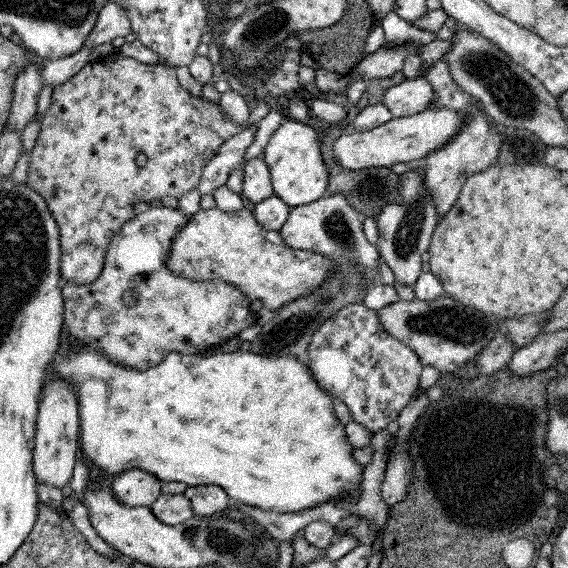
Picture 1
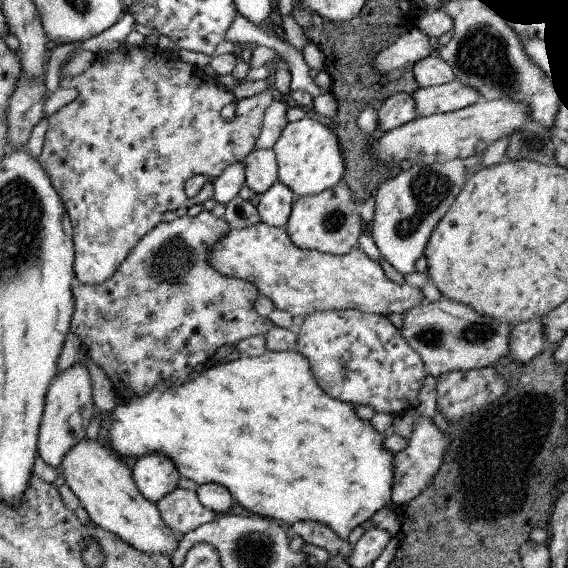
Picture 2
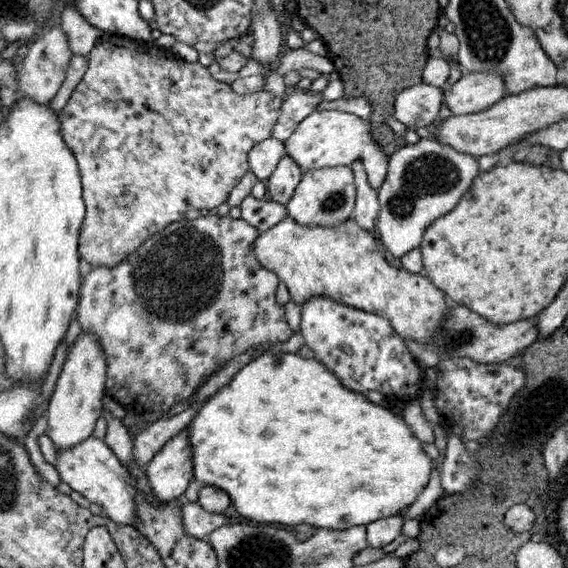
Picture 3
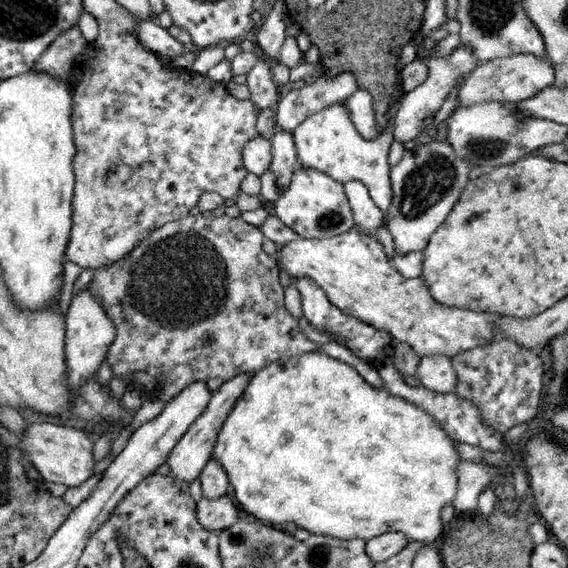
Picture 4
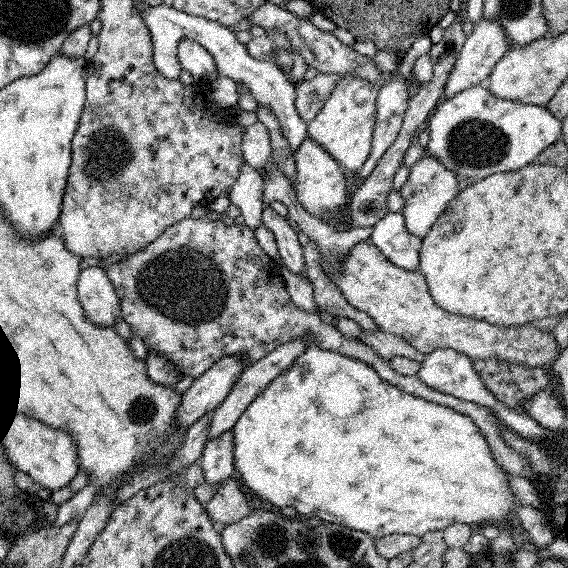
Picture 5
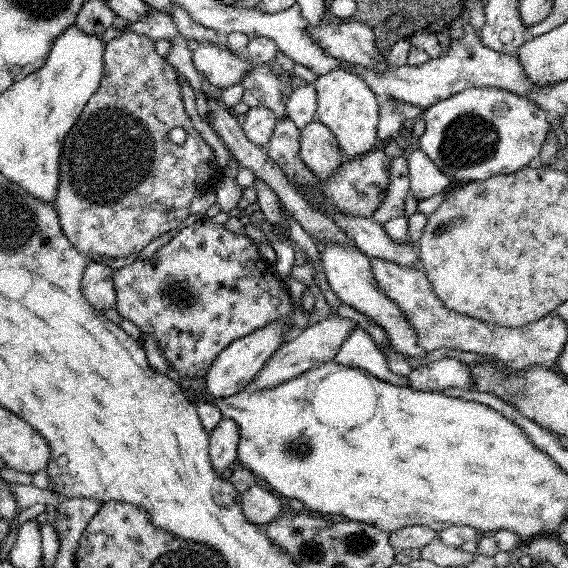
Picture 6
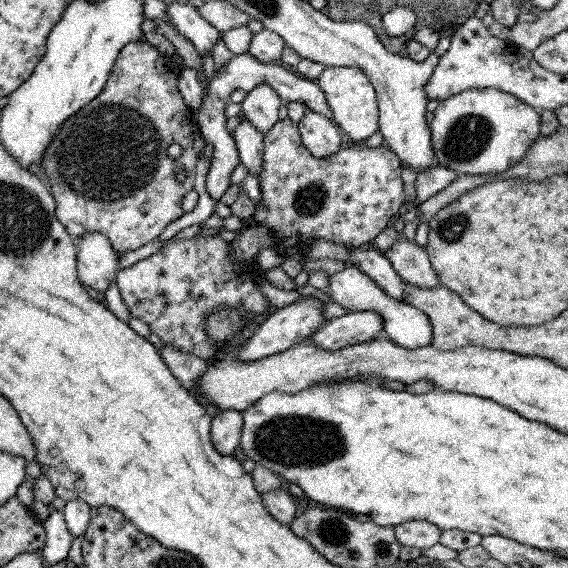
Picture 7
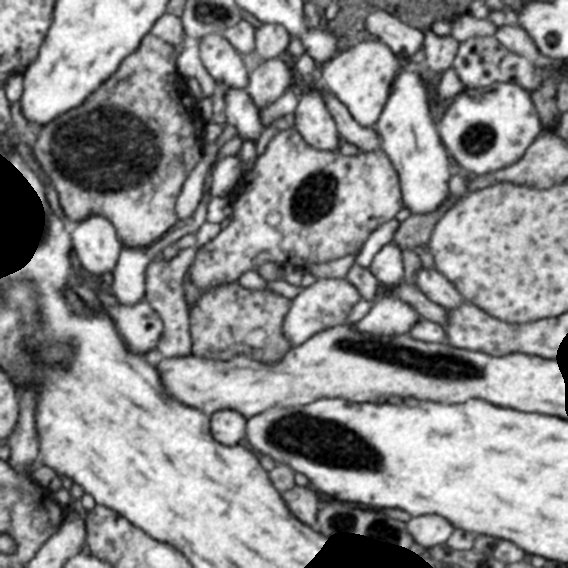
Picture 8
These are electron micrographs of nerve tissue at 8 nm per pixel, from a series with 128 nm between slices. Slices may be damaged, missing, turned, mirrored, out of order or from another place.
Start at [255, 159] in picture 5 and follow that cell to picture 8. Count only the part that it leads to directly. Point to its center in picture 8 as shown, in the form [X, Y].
[271, 80]

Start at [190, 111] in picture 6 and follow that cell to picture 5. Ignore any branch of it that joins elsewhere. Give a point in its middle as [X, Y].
[168, 28]

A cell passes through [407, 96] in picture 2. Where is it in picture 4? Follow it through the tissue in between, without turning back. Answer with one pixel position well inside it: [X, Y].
[419, 105]

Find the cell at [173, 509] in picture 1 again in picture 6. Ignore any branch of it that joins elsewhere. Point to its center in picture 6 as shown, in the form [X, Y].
[260, 508]

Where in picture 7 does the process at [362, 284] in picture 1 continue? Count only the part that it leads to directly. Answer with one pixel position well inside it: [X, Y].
[322, 137]

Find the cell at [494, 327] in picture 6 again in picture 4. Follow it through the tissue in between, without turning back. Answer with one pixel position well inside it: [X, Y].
[351, 269]

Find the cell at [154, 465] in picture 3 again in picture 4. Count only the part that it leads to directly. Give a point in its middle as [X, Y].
[192, 454]

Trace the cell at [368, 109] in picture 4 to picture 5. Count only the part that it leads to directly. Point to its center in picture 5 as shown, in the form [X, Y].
[393, 100]

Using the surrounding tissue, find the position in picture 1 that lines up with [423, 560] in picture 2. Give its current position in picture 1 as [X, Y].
[425, 565]

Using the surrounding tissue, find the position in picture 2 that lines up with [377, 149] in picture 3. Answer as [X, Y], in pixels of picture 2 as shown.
[373, 159]

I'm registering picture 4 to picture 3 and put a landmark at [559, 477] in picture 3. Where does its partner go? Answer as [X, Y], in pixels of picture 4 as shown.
[567, 476]

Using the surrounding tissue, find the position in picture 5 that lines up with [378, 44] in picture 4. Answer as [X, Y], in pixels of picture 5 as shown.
[396, 42]

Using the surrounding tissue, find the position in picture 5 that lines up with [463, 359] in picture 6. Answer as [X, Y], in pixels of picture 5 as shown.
[473, 363]

